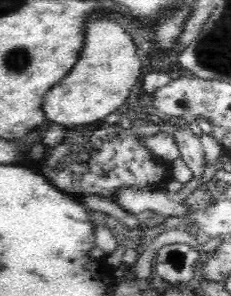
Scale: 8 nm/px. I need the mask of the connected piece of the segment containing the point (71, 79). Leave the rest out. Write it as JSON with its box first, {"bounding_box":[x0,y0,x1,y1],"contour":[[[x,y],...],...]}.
{"bounding_box":[44,17,144,125],"contour":[[[98,17],[90,23],[86,20],[81,55],[64,79],[44,97],[44,115],[58,125],[72,125],[96,123],[96,119],[104,119],[110,113],[121,111],[132,93],[132,86],[138,83],[144,64],[138,47],[134,47],[132,36],[124,27],[108,17]]]}

